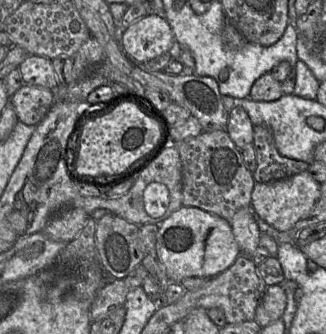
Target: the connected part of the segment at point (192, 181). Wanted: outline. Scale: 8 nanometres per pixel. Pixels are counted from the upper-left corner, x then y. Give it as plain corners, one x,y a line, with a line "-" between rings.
227,130
202,131
196,137
172,144
178,148
182,164
183,206
198,207
224,218
230,224
239,209
251,206
251,195
255,186
254,176
245,167
241,150
231,140

